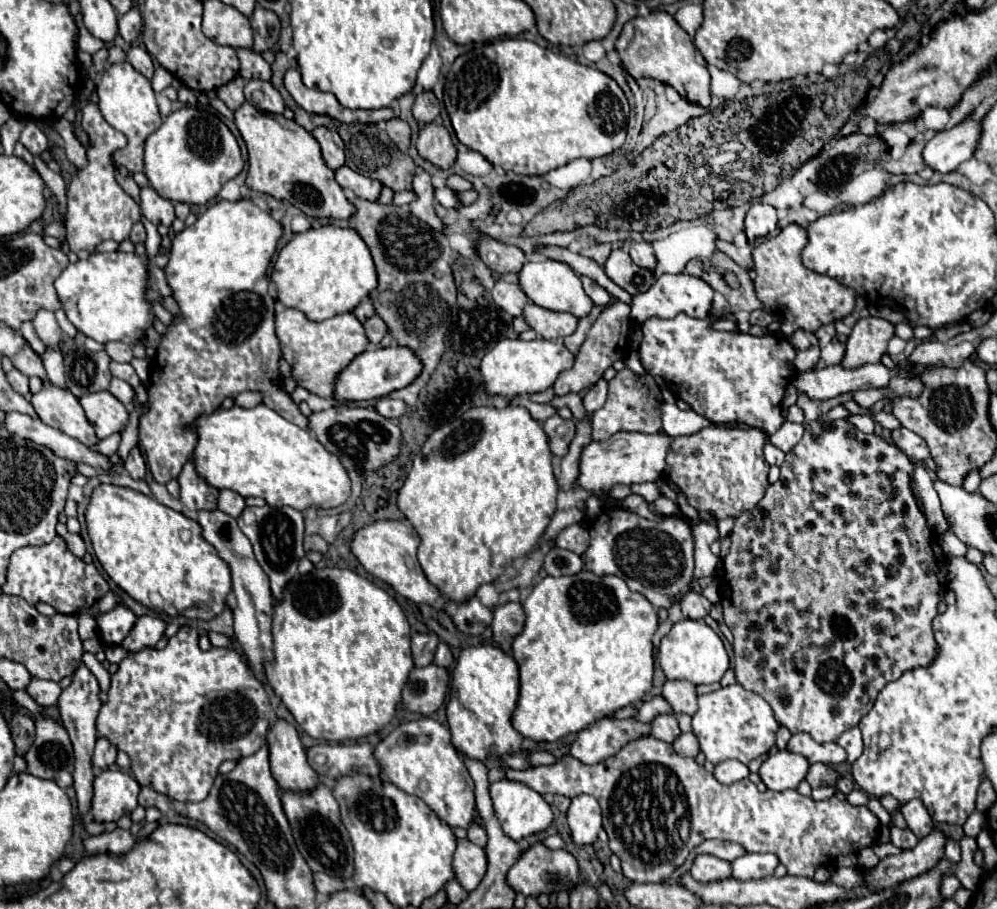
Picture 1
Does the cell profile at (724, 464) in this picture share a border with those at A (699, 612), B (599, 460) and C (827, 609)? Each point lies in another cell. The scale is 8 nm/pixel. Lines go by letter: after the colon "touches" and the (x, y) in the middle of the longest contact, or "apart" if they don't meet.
A: apart
B: touches (666, 457)
C: touches (754, 506)

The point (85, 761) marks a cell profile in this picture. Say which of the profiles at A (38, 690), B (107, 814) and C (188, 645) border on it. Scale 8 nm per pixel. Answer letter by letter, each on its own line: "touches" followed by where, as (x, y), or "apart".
A: touches (59, 695)
B: touches (92, 795)
C: touches (96, 718)

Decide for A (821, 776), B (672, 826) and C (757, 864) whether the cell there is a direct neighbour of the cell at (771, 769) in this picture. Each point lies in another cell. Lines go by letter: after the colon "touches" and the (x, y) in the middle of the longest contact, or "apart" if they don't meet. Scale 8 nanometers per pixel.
A: touches (807, 771)
B: touches (782, 790)
C: apart

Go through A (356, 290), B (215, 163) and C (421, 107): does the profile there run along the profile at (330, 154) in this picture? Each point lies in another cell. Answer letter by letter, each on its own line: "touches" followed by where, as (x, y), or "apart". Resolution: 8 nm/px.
A: apart
B: apart
C: apart

